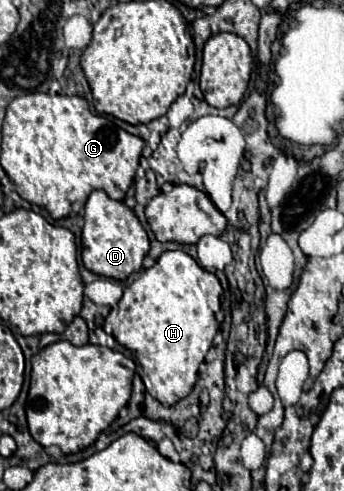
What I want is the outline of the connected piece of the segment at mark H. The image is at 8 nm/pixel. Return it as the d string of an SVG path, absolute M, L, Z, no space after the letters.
M165 251L151 269L143 269L133 277L133 281L127 283L117 307L105 318L103 330L115 337L123 347L133 351L133 355L141 363L141 378L146 391L163 405L175 405L191 393L199 365L203 363L205 353L213 345L213 337L223 323L219 301L221 293L223 289L219 279L213 273L205 271L193 257L189 257L185 251Z

